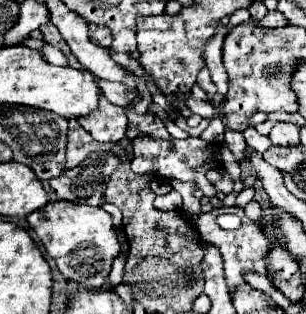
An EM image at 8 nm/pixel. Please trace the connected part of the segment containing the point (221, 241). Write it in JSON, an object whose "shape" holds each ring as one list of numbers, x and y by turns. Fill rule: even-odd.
{"shape":[[220,207,220,209,214,209,210,213,200,213,198,215,198,223,196,223,198,231,200,231,200,237,202,241,206,243,212,243,216,247,220,247,222,251,222,257,224,257,224,271,226,271,226,283,228,283,228,291,236,291,236,287,240,283,246,283,244,281,244,273,248,271,254,271,258,275,266,275,266,257,268,257,268,237,264,235,264,231,260,229,258,223,250,221,244,211,240,207],[222,213,234,213,242,219,242,227,236,229,236,231,226,231,226,229,220,229,216,225,216,217,222,215]]}

